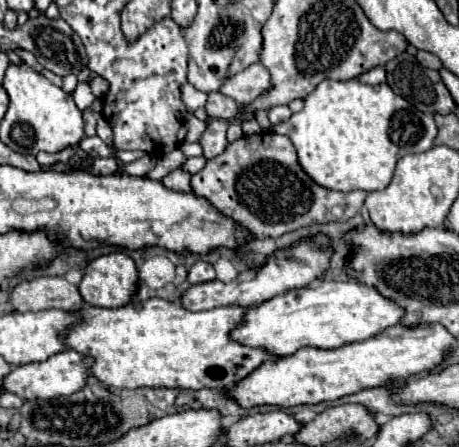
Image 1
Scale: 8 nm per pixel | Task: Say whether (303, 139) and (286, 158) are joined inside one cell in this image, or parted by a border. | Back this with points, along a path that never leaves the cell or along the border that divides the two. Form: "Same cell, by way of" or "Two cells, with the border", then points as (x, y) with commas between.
Two cells, with the border (273, 131), (280, 135), (286, 135), (286, 137), (292, 140), (297, 151), (297, 160), (300, 167), (320, 187), (341, 192), (364, 191)

